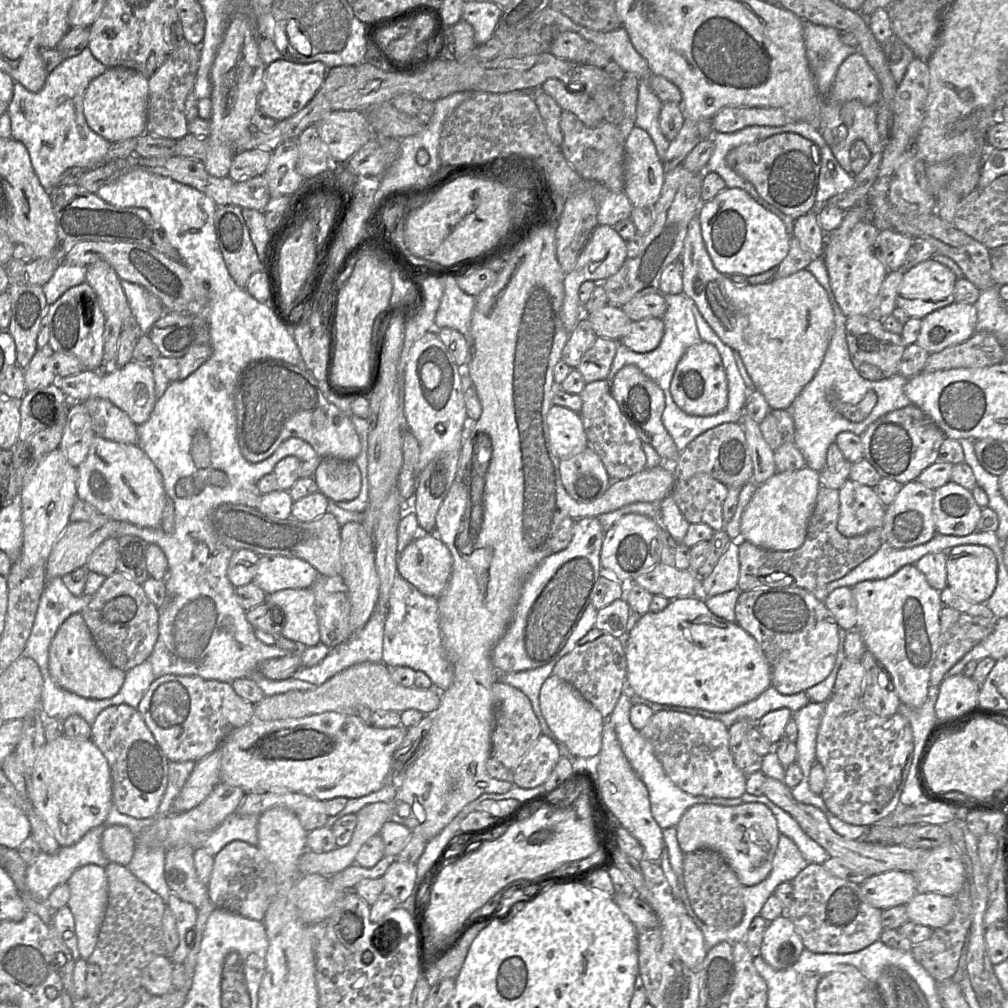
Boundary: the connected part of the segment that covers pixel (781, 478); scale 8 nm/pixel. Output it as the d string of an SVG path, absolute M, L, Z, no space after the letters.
M809 467L776 472L766 482L757 485L752 499L745 507L741 517L739 540L770 551L798 549L806 539L820 486L819 472Z

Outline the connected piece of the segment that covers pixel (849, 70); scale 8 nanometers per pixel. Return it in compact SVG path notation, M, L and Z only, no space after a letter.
M859 50L840 65L829 98L838 103L858 100L866 106L875 106L879 101L880 82Z

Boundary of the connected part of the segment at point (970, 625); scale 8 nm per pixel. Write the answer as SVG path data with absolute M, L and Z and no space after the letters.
M943 606L940 611L940 646L930 673L930 687L938 688L948 671L989 636L994 626L995 619L970 616Z

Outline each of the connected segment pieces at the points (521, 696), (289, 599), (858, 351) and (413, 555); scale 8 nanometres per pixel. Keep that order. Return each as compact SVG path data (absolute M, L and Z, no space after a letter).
M496 681L492 685L491 691L494 699L494 729L491 736L491 756L510 771L514 771L542 734L541 726L529 698L519 689L501 681Z
M311 588L285 589L267 595L266 601L272 606L272 624L282 626L280 635L294 641L300 648L320 643L320 631L315 610L315 596Z
M865 315L849 316L846 320L846 342L850 360L860 376L871 381L898 374L899 363L906 348L901 335L887 331L882 321Z
M435 533L419 535L403 550L398 574L420 593L438 598L446 589L453 566L452 555Z

